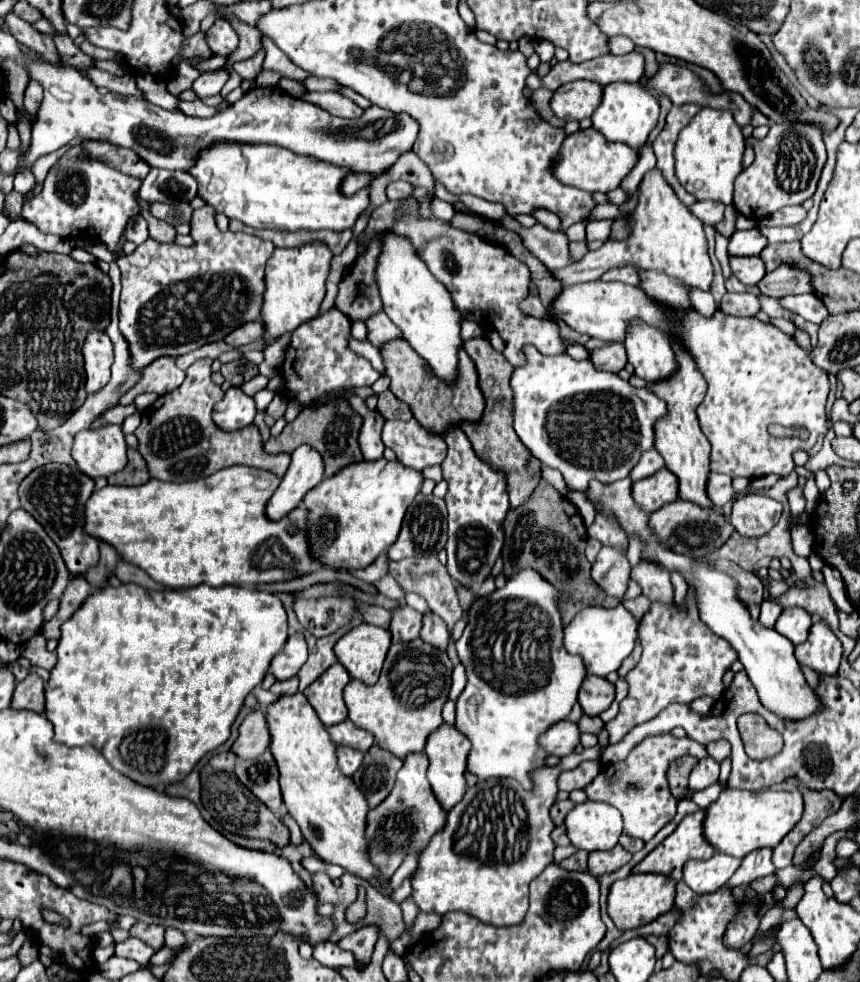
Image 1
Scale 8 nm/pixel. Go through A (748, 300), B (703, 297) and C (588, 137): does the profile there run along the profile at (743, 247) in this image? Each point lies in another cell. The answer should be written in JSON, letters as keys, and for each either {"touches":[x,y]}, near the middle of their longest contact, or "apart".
{"A":"apart","B":"apart","C":"apart"}

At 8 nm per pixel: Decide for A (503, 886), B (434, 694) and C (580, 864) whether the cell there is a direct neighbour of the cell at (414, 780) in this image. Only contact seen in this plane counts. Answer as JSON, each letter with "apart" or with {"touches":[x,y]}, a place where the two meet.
{"A":{"touches":[435,834]},"B":{"touches":[412,752]},"C":"apart"}

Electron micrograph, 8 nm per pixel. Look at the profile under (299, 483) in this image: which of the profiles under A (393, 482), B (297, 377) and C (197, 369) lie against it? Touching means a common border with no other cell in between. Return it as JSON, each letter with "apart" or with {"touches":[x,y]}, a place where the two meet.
{"A":{"touches":[312,488]},"B":"apart","C":{"touches":[288,465]}}

